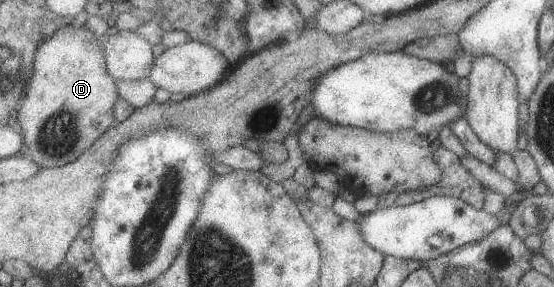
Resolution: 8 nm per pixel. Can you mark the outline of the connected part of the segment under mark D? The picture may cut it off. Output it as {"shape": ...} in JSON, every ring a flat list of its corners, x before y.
{"shape":[[66,25,39,46,18,123,28,156,41,168,63,167,78,160,116,123,114,108,121,94,117,78,108,70,104,43,85,25]]}

